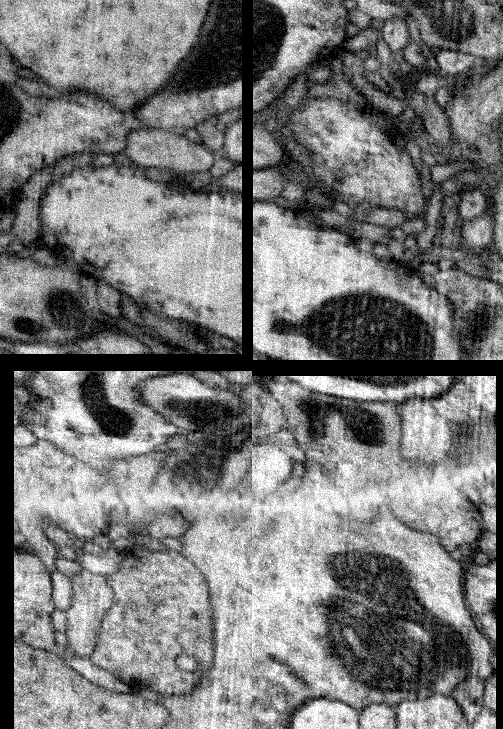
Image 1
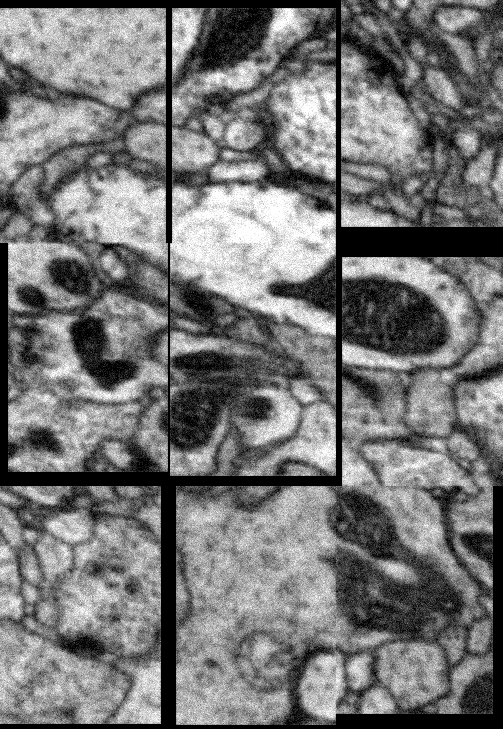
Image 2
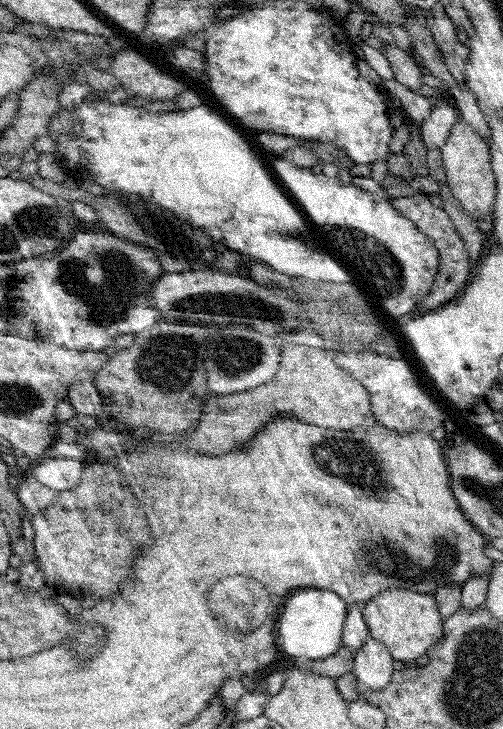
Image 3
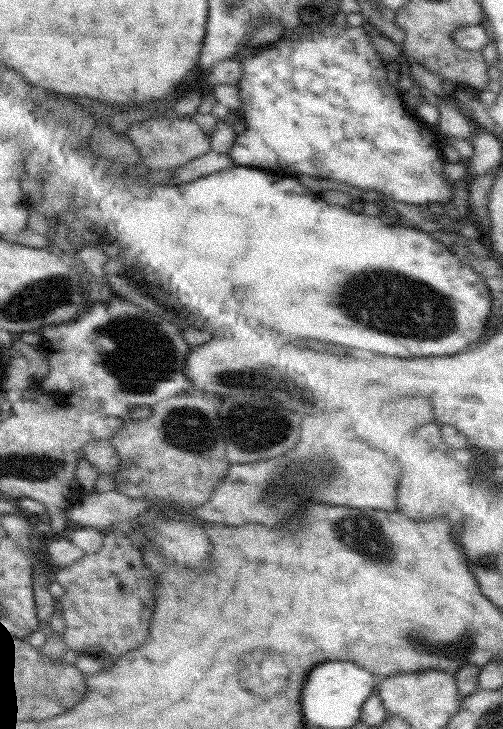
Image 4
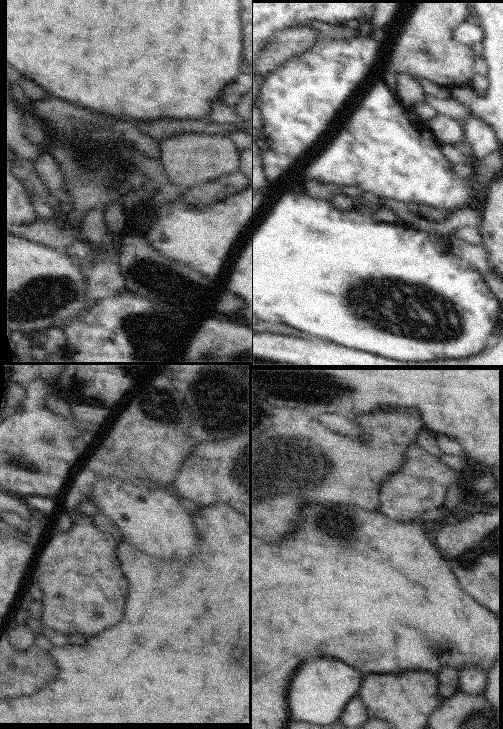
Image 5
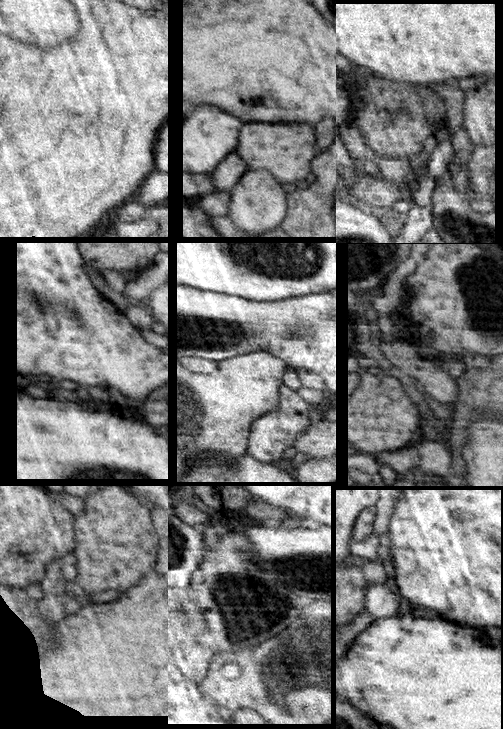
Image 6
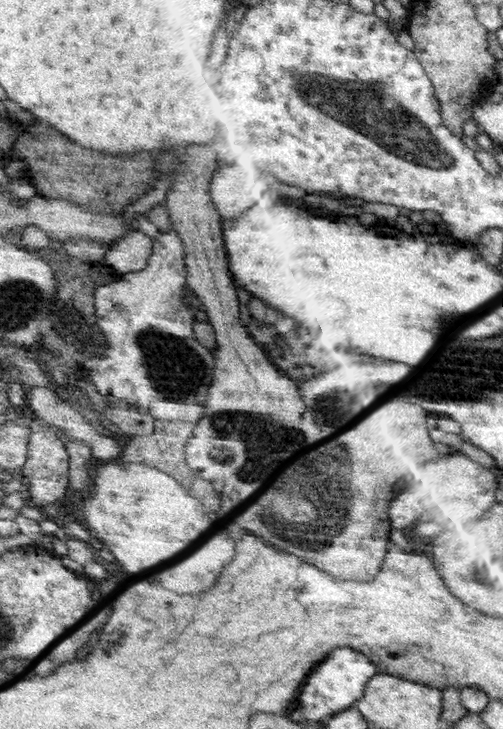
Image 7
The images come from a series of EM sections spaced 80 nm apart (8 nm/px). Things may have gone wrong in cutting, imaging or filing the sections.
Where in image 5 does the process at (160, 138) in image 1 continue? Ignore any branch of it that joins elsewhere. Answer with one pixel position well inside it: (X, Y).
(193, 159)

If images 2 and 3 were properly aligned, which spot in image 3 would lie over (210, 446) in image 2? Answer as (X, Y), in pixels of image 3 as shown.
(189, 393)

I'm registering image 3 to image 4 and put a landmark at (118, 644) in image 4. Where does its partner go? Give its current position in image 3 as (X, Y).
(91, 580)

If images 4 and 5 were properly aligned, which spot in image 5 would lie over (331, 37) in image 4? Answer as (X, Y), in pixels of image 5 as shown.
(361, 59)

